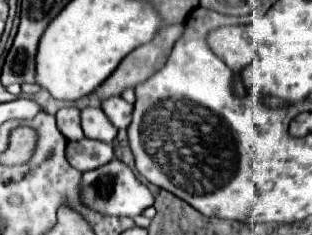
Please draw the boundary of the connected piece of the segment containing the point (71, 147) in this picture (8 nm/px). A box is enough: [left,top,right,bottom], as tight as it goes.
[67,137,115,173]

